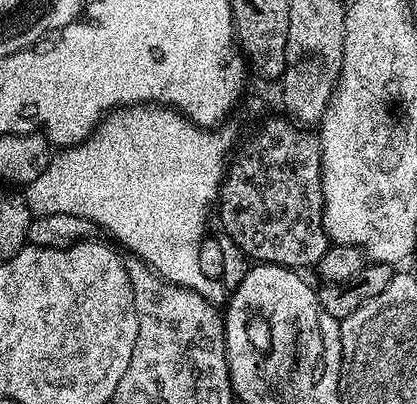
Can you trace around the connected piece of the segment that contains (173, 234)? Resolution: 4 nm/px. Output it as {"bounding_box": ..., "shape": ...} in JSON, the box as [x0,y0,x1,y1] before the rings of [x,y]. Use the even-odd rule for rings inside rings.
{"bounding_box":[25,103,223,302],"shape":[[[135,103],[113,113],[107,113],[98,122],[98,128],[90,136],[85,137],[78,145],[63,148],[51,156],[46,170],[40,175],[36,175],[36,179],[32,179],[30,185],[25,186],[25,203],[34,217],[39,217],[40,215],[80,215],[84,219],[96,223],[99,230],[106,232],[107,229],[119,241],[117,244],[123,250],[125,250],[124,248],[127,249],[125,251],[127,254],[137,257],[153,273],[159,273],[165,281],[170,281],[173,285],[179,285],[185,289],[196,291],[202,297],[206,298],[207,301],[221,302],[223,300],[221,285],[223,282],[206,277],[200,265],[200,247],[204,238],[198,233],[198,137],[205,135],[206,132],[207,130],[203,129],[201,125],[194,125],[183,113],[179,113],[177,109],[157,103]]]}

